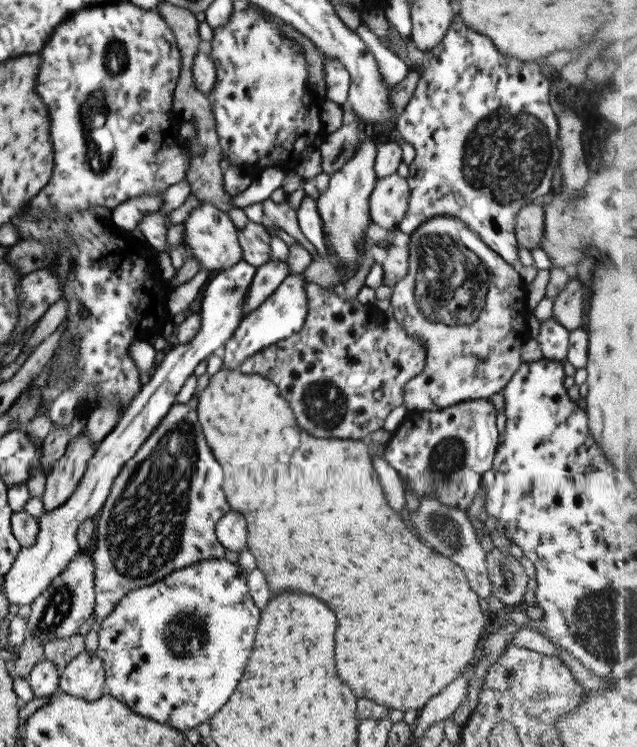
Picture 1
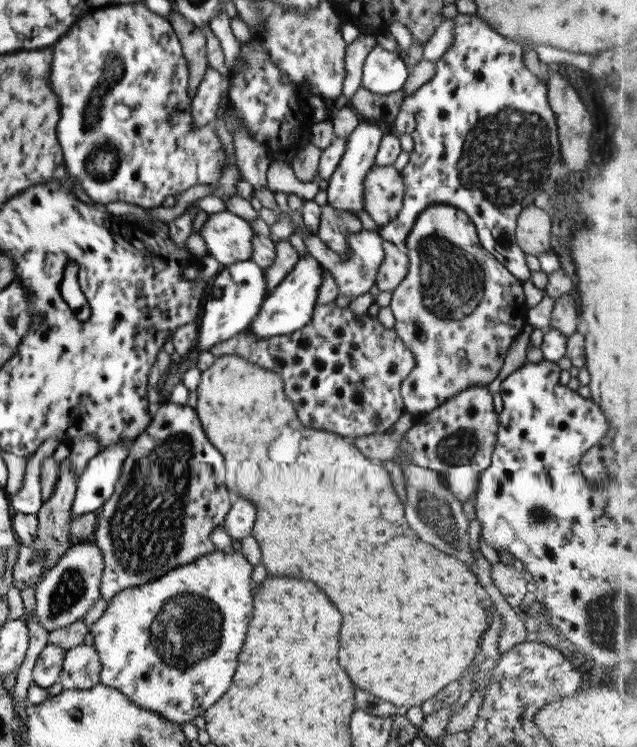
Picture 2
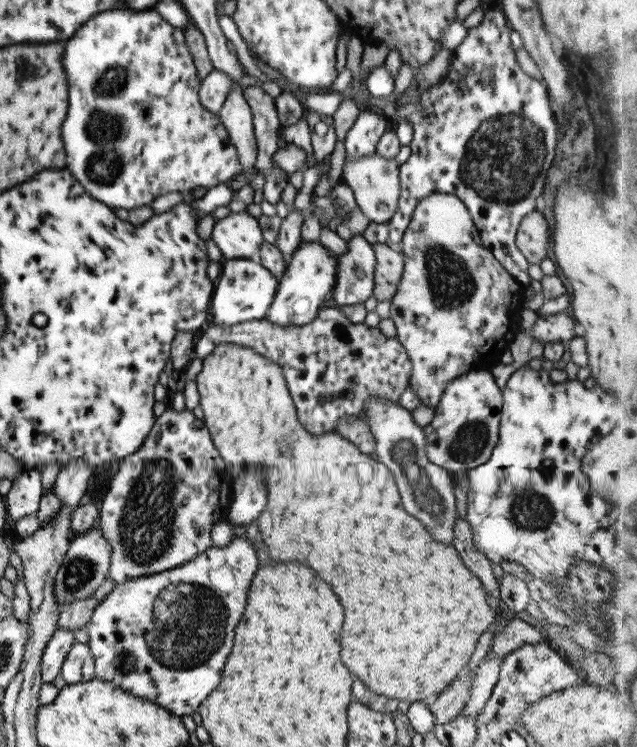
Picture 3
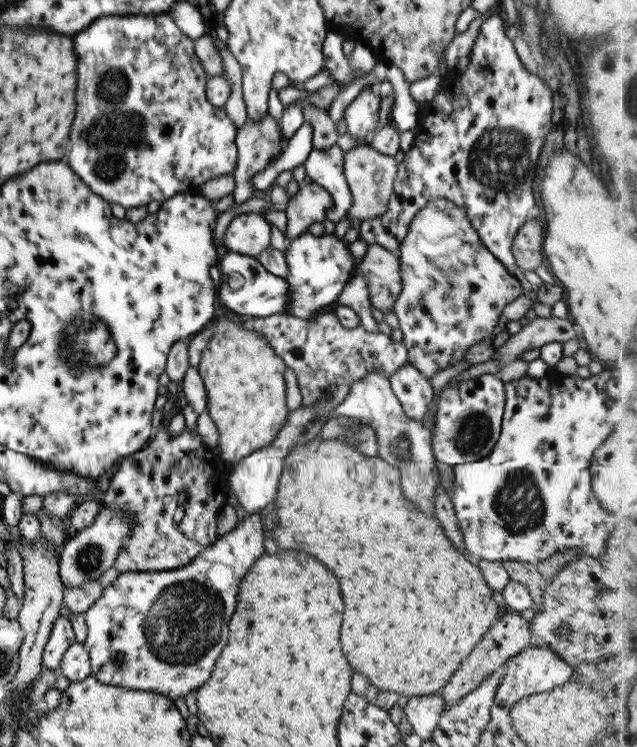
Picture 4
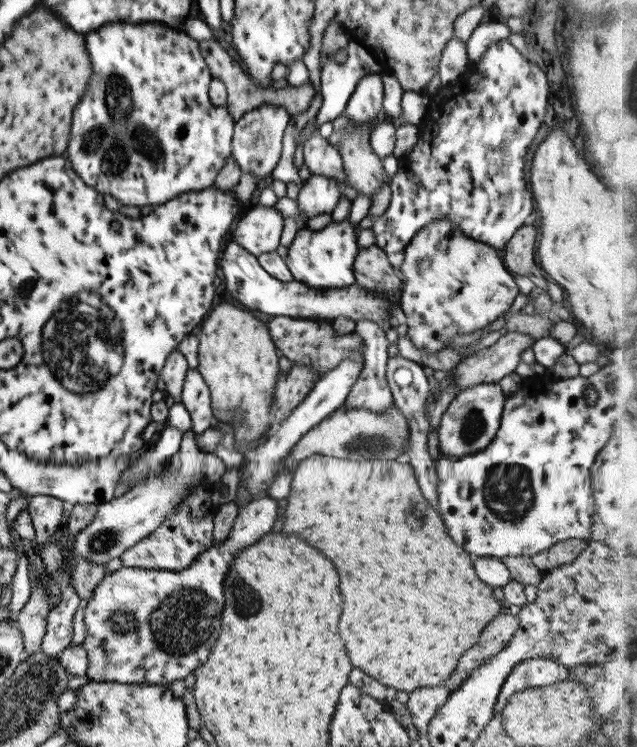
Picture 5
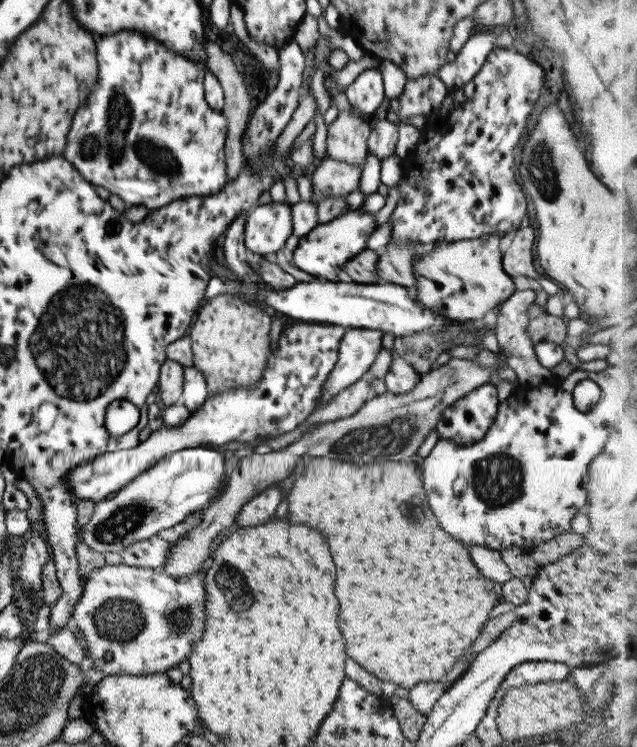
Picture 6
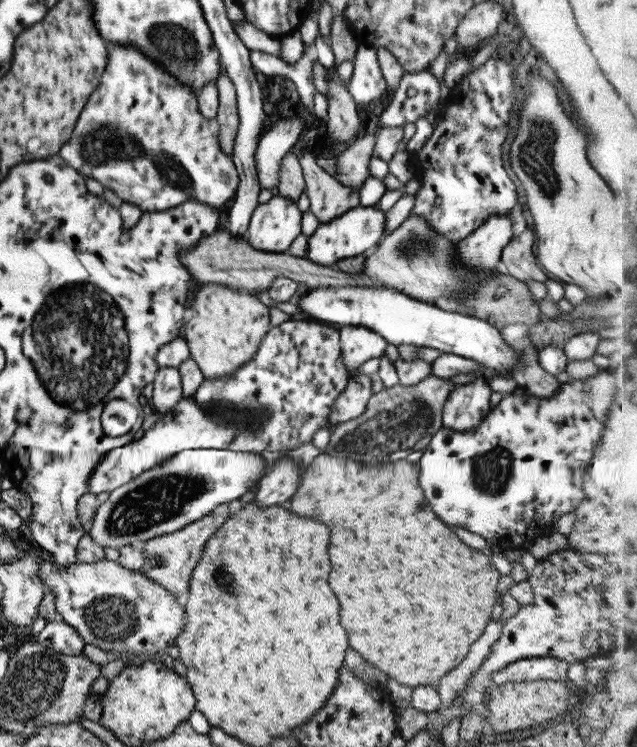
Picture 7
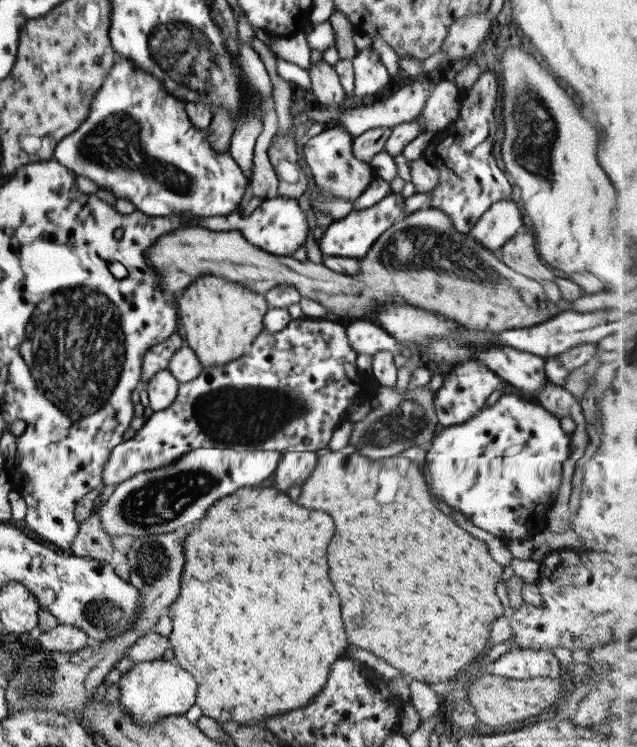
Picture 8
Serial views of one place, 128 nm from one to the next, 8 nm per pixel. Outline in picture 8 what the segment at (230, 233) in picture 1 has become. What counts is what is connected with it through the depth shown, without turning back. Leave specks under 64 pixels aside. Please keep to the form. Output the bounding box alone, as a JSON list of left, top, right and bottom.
[195,197,308,256]

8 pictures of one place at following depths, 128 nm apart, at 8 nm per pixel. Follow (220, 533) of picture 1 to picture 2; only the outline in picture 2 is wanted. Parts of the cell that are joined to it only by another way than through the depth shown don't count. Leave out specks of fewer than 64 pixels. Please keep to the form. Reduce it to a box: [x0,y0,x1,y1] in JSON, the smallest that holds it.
[222,496,255,540]

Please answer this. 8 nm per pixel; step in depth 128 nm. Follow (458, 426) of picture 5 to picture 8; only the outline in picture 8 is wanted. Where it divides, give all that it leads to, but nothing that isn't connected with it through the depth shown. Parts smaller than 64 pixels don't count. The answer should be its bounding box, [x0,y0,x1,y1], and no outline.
[433,360,513,427]

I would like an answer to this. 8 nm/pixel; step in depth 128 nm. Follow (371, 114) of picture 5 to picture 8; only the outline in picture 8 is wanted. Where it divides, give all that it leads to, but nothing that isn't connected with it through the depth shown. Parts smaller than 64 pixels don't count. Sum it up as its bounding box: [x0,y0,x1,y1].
[352,46,391,103]

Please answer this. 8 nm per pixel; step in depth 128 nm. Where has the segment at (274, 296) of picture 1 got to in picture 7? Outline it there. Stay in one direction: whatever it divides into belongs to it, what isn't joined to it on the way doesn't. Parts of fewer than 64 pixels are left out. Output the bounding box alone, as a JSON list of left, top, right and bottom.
[304,206,385,267]

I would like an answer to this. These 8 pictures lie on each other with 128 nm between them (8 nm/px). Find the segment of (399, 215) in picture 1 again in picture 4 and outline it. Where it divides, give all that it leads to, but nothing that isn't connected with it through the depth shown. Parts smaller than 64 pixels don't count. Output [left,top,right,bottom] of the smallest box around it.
[342,144,397,221]

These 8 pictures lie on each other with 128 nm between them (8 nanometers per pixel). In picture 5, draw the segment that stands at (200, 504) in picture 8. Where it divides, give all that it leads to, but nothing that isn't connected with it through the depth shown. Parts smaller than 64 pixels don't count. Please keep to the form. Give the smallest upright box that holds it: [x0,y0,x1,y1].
[72,429,224,565]

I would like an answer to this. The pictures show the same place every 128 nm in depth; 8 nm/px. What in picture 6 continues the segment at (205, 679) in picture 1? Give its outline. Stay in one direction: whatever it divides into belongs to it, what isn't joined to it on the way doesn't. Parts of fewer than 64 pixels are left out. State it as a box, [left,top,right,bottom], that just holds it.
[71,483,282,676]

